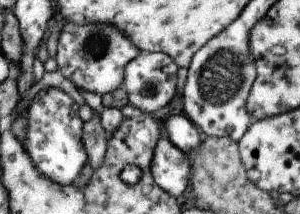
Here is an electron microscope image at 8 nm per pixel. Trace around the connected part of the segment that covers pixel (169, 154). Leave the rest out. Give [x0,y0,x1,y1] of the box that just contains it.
[150,130,190,198]

